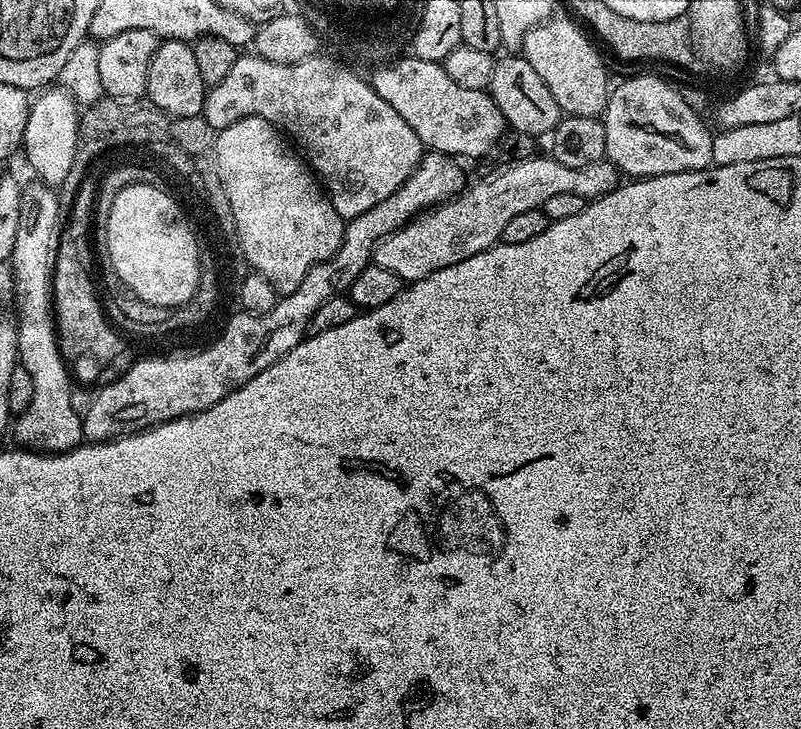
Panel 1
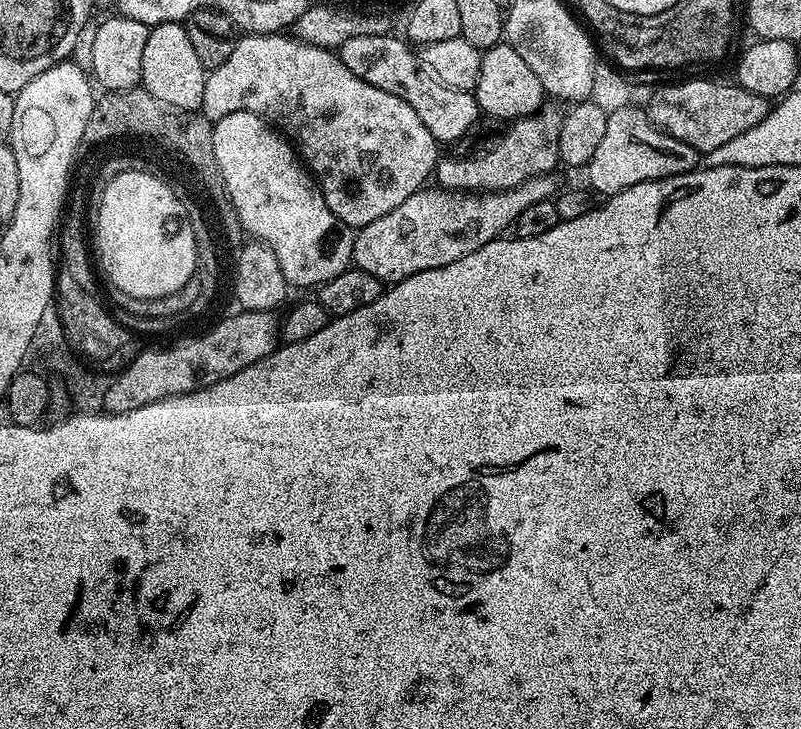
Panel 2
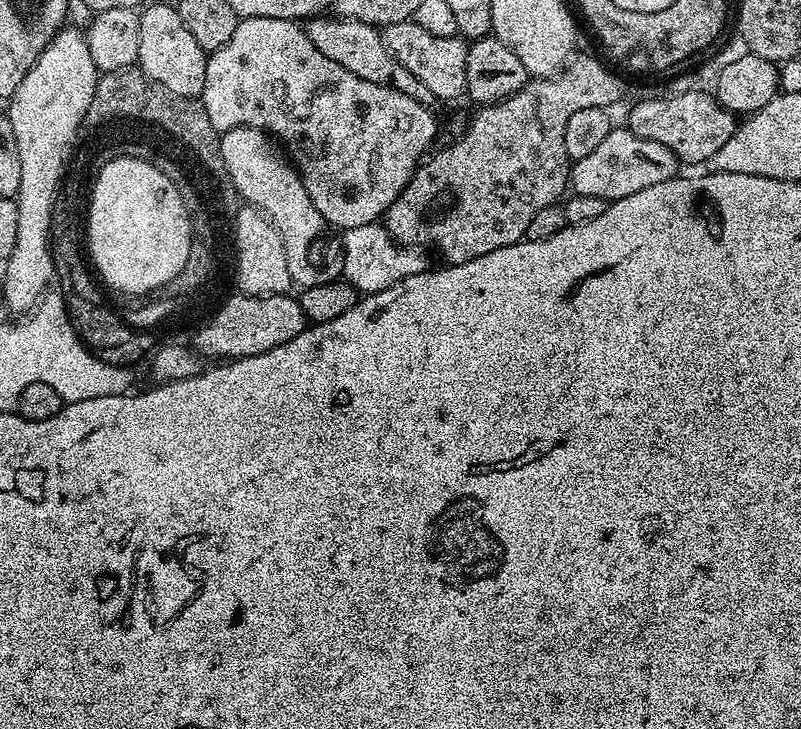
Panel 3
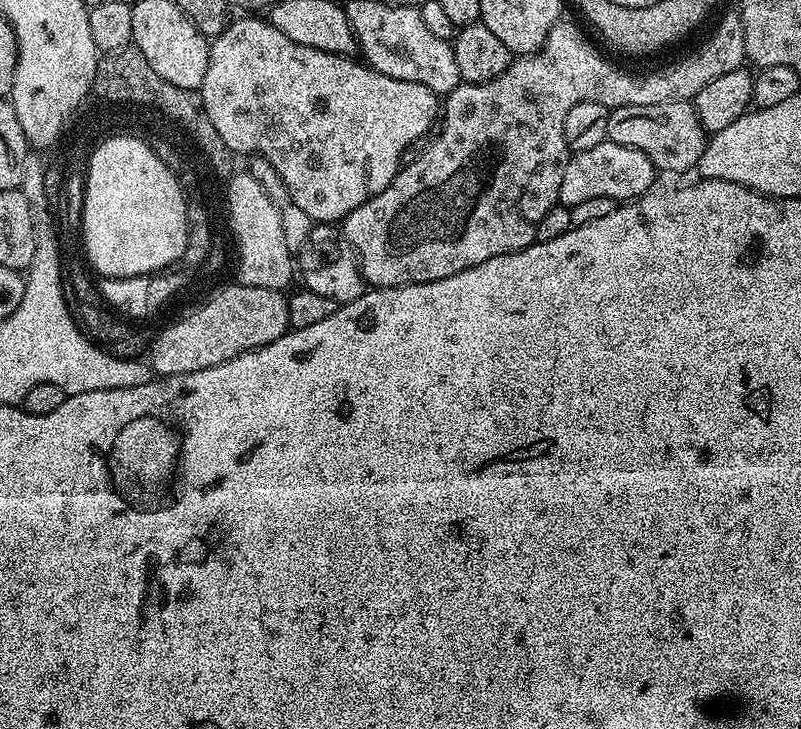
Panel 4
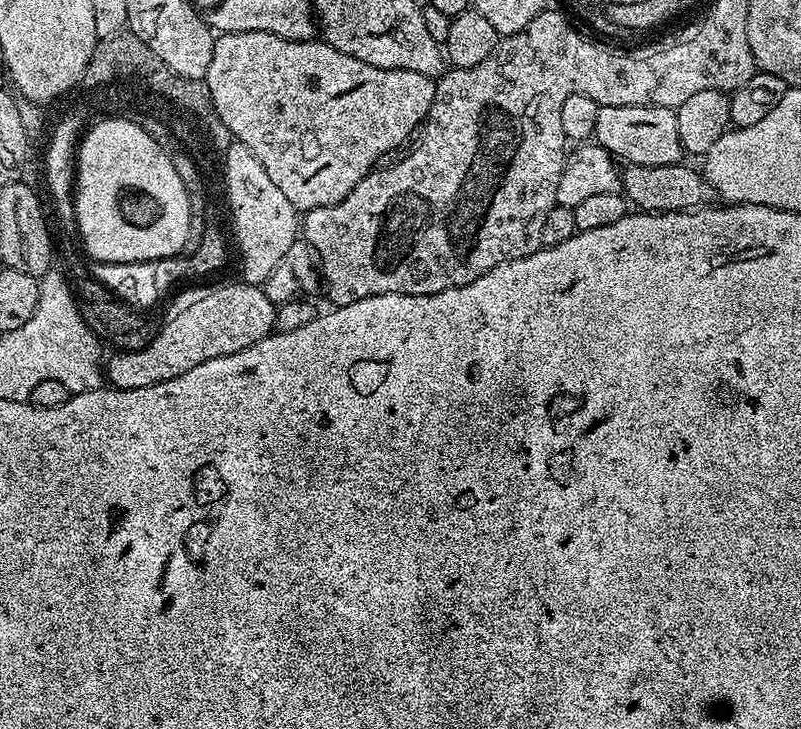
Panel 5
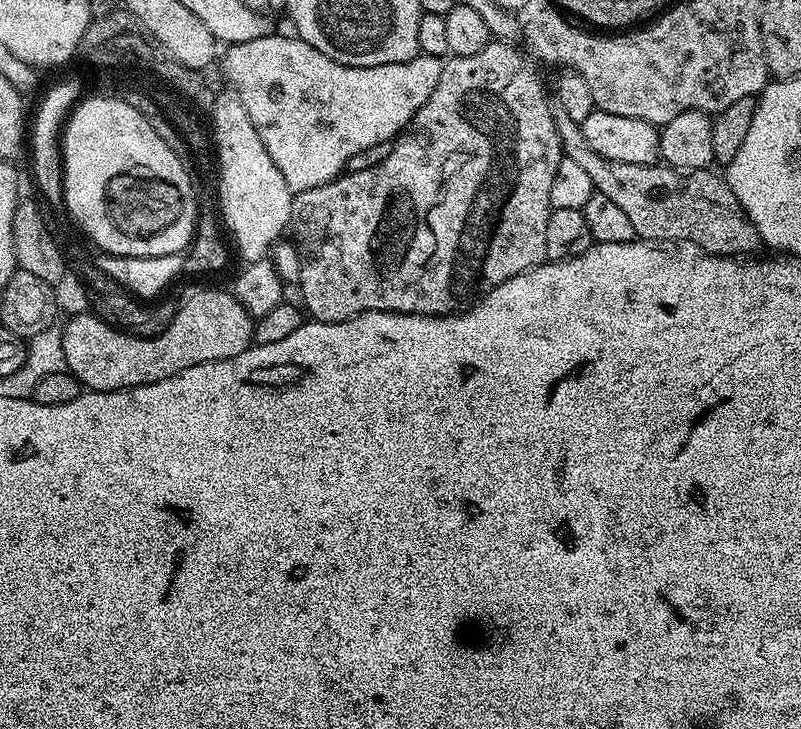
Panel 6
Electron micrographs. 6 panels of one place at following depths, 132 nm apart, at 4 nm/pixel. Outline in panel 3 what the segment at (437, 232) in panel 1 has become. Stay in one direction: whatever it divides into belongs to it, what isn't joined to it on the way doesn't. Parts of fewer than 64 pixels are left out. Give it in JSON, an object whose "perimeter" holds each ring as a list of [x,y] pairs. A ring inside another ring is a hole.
{"perimeter":[[[377,222],[367,224],[366,226],[354,226],[347,229],[343,233],[344,236],[344,272],[342,268],[342,276],[347,283],[351,284],[360,294],[371,294],[373,292],[381,292],[390,286],[394,286],[394,282],[402,282],[402,278],[410,278],[414,274],[422,274],[429,271],[427,251],[421,250],[415,246],[406,244],[397,244],[384,227],[383,223]]]}

